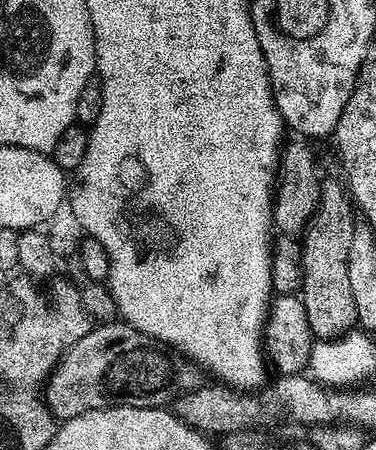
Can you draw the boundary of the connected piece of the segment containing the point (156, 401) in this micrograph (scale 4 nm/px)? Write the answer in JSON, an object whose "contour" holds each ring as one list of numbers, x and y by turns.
{"contour":[[117,319,107,323,97,324,78,343,74,343,68,352,61,357,60,362,46,378,43,386,42,400,48,406,57,422,63,423,78,415,86,415,86,411,109,409,110,407,142,407,143,409,158,409,168,407,177,399,199,389,201,366,185,357,176,349,163,345,150,335,138,331,134,326]]}

